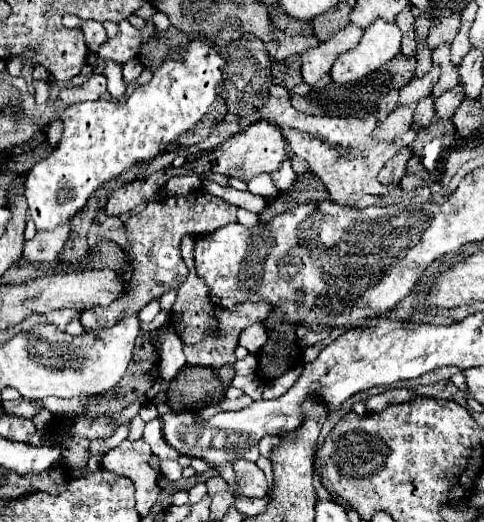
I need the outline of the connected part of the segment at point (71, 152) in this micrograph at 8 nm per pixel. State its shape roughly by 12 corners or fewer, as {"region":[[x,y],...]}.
{"region":[[193,39],[125,105],[83,101],[27,173],[37,231],[207,113],[227,59]]}

